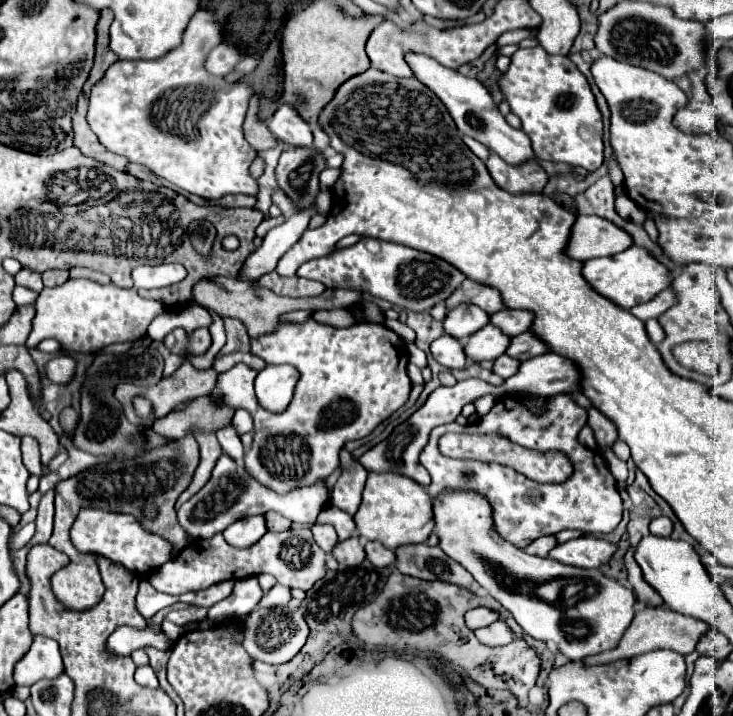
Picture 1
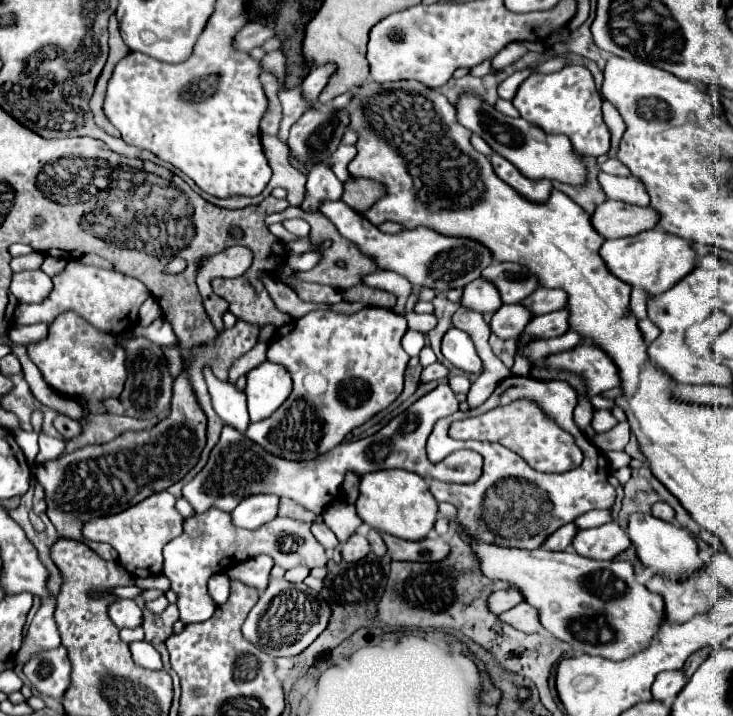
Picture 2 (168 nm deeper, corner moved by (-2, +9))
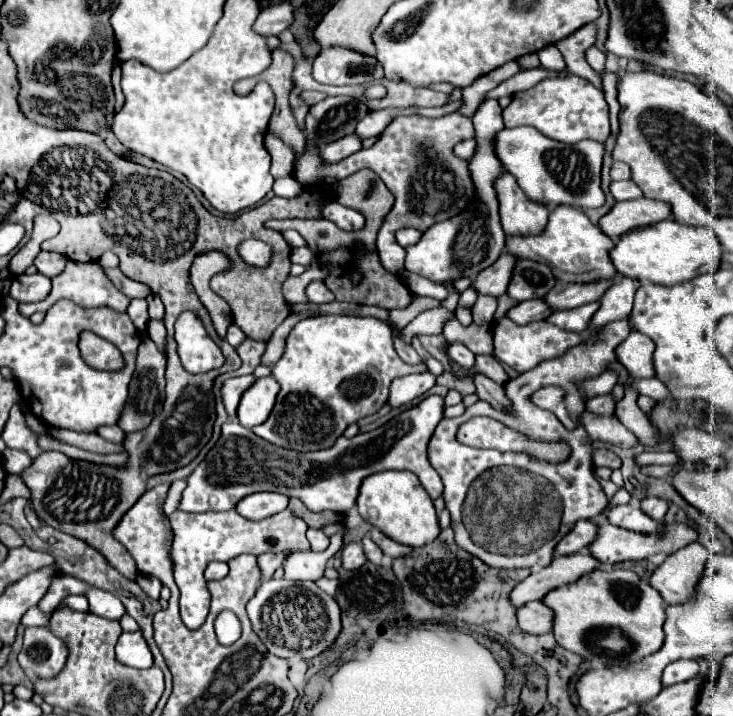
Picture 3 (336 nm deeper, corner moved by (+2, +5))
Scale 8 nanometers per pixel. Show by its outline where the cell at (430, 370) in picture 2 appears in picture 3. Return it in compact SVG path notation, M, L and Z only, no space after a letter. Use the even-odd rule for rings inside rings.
M421 372L421 374L409 374L403 378L397 378L391 388L389 388L389 404L393 408L425 394L435 386L435 376L431 372Z

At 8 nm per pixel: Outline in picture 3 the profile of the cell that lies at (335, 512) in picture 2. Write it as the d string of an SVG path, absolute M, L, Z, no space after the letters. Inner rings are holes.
M345 532L333 534L331 544L329 544L329 548L325 552L319 552L319 554L315 554L315 552L291 554L283 564L285 578L287 580L317 580L317 578L321 578L327 562L343 546L343 536L345 536Z

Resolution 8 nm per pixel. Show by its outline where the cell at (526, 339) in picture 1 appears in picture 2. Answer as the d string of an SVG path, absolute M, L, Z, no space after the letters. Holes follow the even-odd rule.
M557 310L557 312L535 316L531 320L531 324L523 330L523 334L547 340L547 338L561 336L567 330L569 330L569 312L567 310Z

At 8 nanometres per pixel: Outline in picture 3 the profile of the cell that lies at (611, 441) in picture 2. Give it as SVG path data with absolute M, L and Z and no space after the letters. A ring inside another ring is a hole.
M597 448L597 450L593 452L593 464L595 464L595 466L609 466L611 470L615 470L621 466L621 460L619 460L619 456L617 456L613 450Z

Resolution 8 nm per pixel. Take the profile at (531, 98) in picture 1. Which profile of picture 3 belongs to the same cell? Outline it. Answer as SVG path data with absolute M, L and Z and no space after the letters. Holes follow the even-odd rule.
M579 76L545 78L537 86L517 92L511 104L503 110L505 128L533 126L545 136L563 144L577 144L581 140L605 142L609 138L609 108L603 92Z

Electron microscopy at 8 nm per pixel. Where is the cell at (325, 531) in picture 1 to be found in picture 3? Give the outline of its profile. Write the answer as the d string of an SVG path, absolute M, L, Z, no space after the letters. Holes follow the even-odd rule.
M307 530L307 540L311 542L313 552L323 552L329 546L329 536L323 534L323 530Z

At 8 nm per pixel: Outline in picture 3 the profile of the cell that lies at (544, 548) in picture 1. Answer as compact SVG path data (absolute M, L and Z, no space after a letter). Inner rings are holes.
M579 520L573 526L573 530L567 536L563 536L563 540L555 546L553 558L577 554L579 550L583 550L585 546L589 546L593 542L595 534L597 534L597 526L591 520Z

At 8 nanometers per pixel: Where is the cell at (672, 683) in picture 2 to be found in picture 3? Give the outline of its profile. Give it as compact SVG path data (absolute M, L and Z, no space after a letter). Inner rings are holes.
M679 660L679 662L671 662L665 670L663 670L663 688L669 688L673 684L681 684L687 680L697 678L701 672L699 664L695 660Z

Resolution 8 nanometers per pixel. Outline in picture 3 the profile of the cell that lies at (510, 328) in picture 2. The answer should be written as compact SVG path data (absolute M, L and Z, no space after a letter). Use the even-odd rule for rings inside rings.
M527 300L527 302L519 302L517 306L509 308L509 312L505 314L511 322L515 324L531 324L537 320L545 320L553 310L547 308L547 304L543 300Z

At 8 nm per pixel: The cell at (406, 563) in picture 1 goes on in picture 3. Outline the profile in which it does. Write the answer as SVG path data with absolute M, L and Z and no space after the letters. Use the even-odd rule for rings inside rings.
M371 528L369 536L371 536L371 540L383 550L383 554L387 554L389 558L403 558L403 556L409 556L409 554L413 552L413 548L403 546L403 544L395 542L395 540L387 538L387 536L385 536L383 532L379 532L377 528Z

